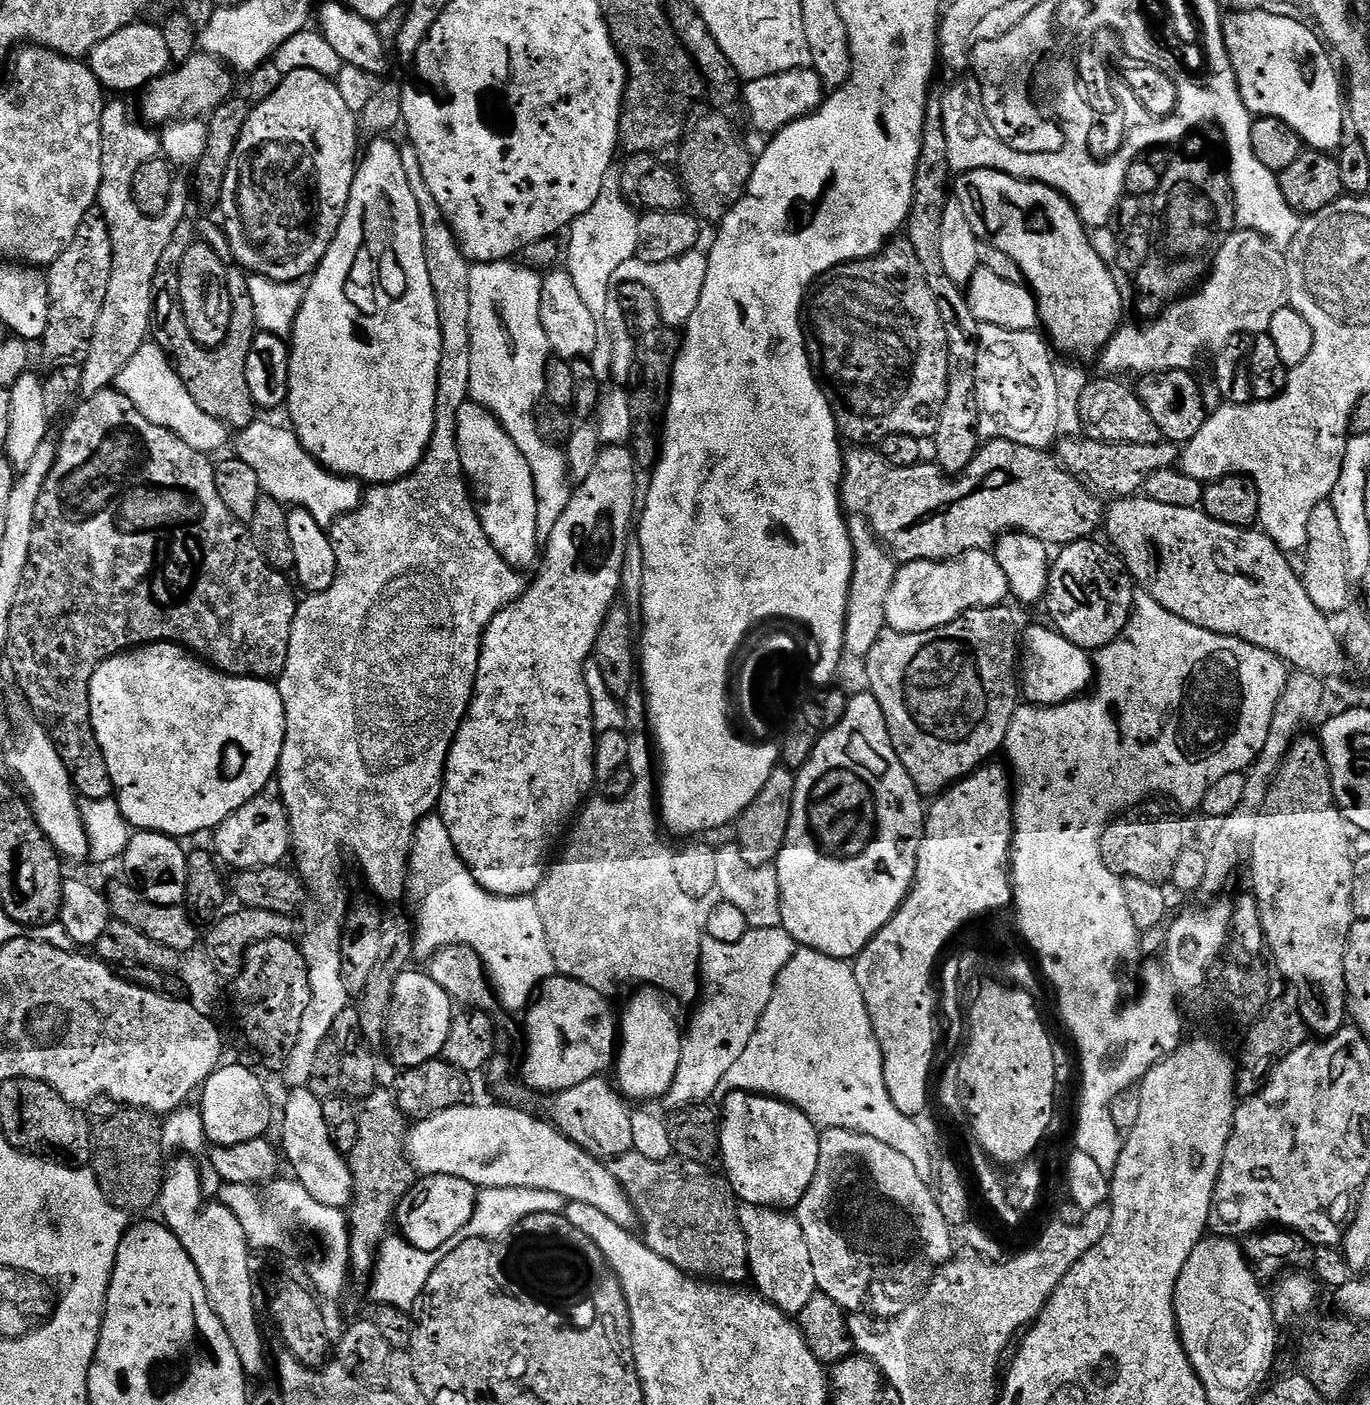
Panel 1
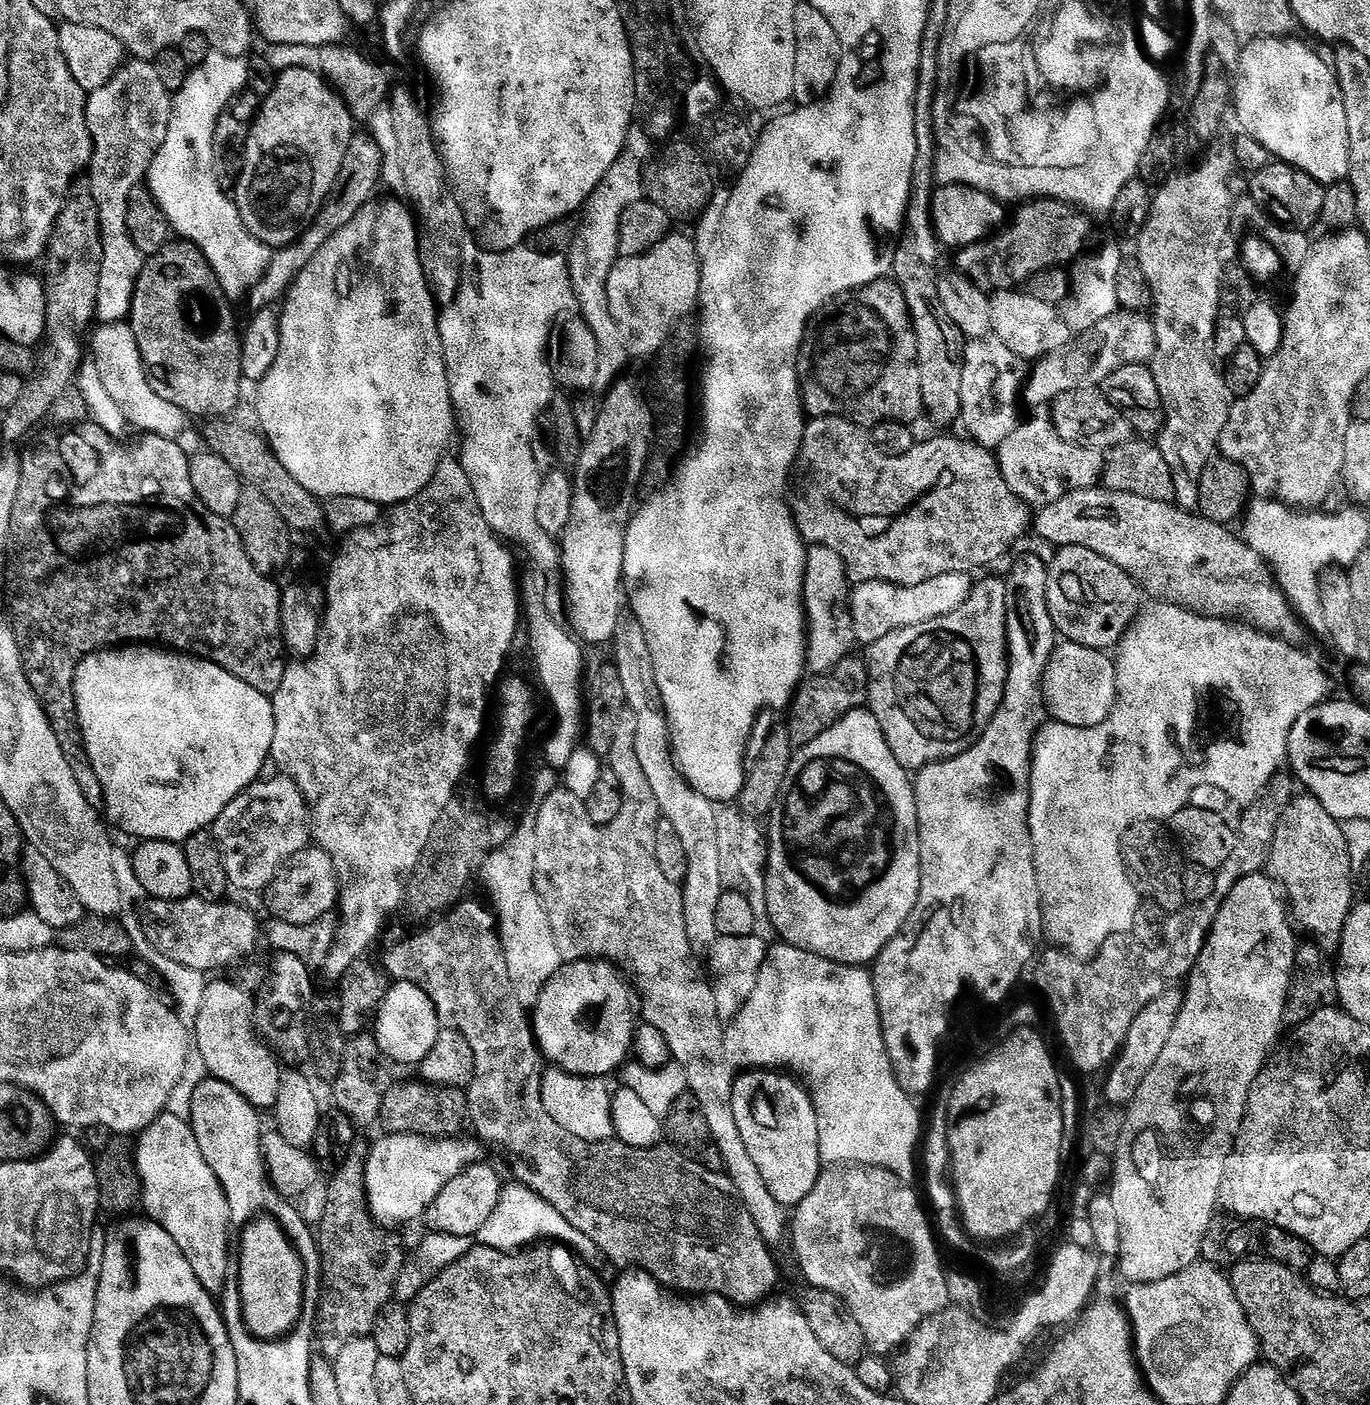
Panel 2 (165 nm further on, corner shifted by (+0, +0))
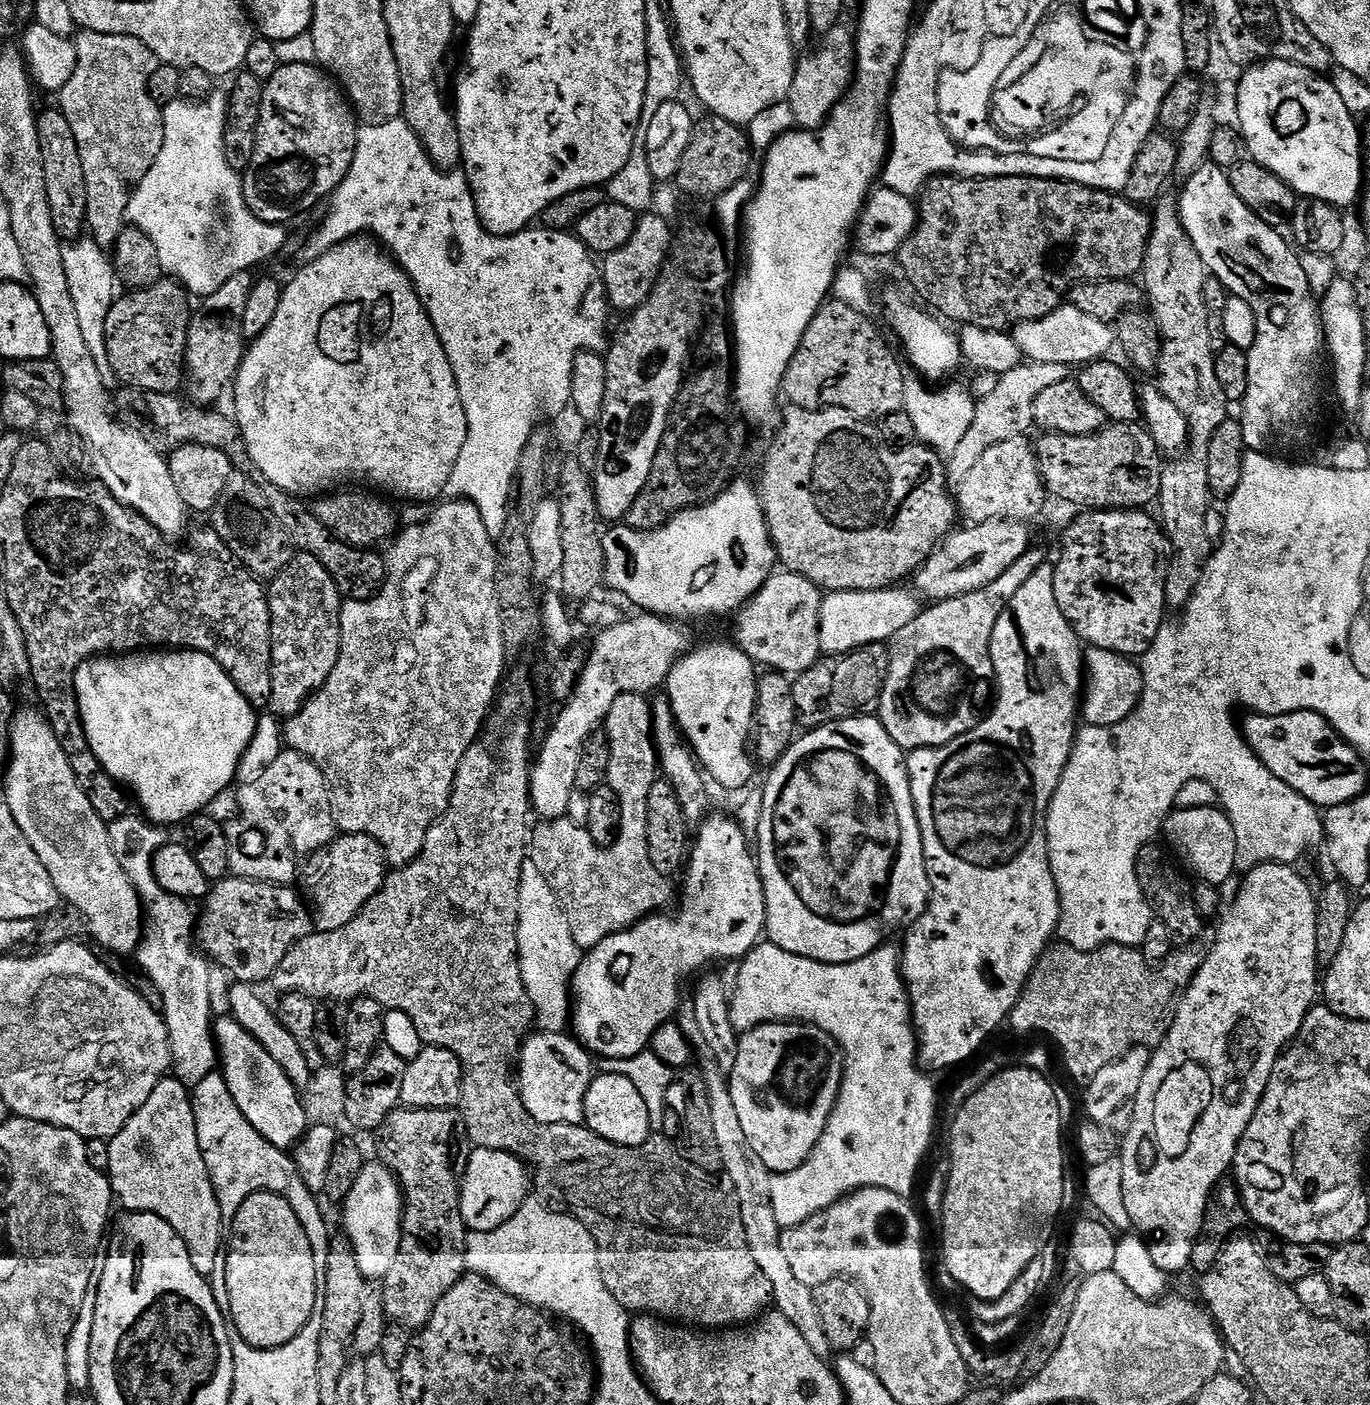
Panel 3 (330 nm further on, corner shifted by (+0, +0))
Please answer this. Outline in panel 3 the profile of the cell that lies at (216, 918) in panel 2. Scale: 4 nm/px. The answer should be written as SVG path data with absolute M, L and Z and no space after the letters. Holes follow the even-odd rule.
M229 875L211 885L202 907L204 909L198 912L198 944L203 955L215 967L217 964L225 968L233 976L233 981L242 984L256 986L259 980L271 981L274 970L278 970L278 962L286 958L286 954L298 941L312 935L314 931L311 915L297 889L292 886L263 884L261 880L244 880L240 876Z

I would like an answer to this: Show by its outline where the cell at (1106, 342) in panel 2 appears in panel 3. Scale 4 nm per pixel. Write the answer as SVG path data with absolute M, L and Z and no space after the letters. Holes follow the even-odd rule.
M1022 362L1019 367L1010 370L1005 376L995 381L996 385L976 401L974 422L971 423L966 436L958 444L958 448L950 455L950 462L960 468L961 473L973 469L978 458L986 454L992 446L1000 442L1021 439L1024 432L1033 431L1034 402L1038 402L1038 394L1043 394L1049 386L1069 379L1070 368L1066 364L1033 364Z

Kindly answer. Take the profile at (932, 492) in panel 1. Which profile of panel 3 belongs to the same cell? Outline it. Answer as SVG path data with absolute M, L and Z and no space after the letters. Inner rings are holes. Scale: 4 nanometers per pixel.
M785 407L784 421L780 424L780 433L767 445L768 456L763 459L764 473L758 483L760 505L764 511L764 521L768 527L768 537L776 550L776 559L787 571L802 574L810 578L825 593L840 591L882 591L899 585L913 575L923 564L924 559L936 549L936 545L957 527L958 504L948 493L948 476L944 473L945 462L941 454L925 447L922 443L911 444L908 448L891 449L881 447L879 443L870 441L860 432L861 421L841 408L822 408L819 412L811 412L805 408Z

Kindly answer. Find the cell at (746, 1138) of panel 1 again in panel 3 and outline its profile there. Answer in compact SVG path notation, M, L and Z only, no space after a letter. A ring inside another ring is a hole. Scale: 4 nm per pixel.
M776 1020L773 1024L757 1024L739 1037L738 1062L734 1062L728 1089L734 1098L734 1110L738 1110L738 1118L742 1121L746 1142L750 1142L750 1150L762 1158L769 1172L792 1172L810 1158L826 1130L843 1077L844 1051L840 1049L840 1043L826 1034L826 1030L815 1028L813 1024Z

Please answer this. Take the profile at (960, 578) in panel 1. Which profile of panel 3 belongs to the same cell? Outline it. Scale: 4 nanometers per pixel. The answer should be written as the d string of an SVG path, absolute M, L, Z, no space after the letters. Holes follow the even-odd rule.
M893 586L882 591L840 591L827 593L820 603L819 638L825 655L844 655L856 648L891 641L922 611L913 591Z

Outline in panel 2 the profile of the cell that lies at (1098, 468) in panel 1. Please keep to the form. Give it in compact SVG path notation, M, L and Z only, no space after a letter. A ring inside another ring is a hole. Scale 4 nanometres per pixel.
M1044 418L1017 423L1014 431L1000 444L998 463L1002 478L1012 493L1029 506L1040 506L1046 498L1059 498L1067 492L1097 487L1104 474L1106 456L1095 448L1066 442L1051 419Z

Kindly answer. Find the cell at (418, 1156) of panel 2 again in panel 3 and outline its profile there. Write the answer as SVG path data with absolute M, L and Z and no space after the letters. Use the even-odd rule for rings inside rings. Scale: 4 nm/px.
M379 1162L365 1163L354 1190L344 1199L344 1228L346 1239L356 1253L358 1270L373 1282L383 1281L390 1274L390 1266L398 1258L400 1249L400 1222L404 1215L402 1189L392 1171Z

